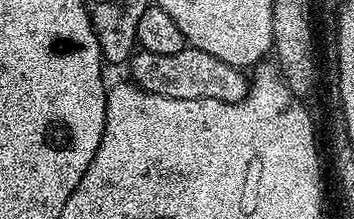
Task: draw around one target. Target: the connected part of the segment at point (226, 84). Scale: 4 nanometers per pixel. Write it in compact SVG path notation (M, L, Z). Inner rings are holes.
M186 46L178 50L178 54L150 54L140 50L130 61L132 68L131 83L144 92L156 92L166 98L179 100L216 100L235 106L248 93L250 80L241 69L222 62L222 58L214 58L214 54L206 54L206 50Z

